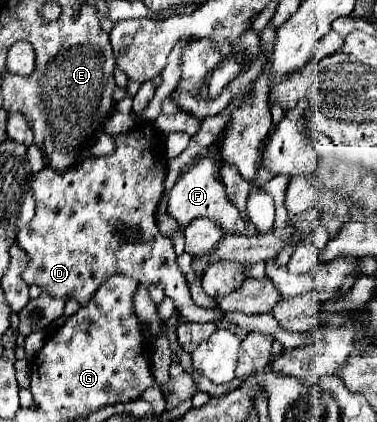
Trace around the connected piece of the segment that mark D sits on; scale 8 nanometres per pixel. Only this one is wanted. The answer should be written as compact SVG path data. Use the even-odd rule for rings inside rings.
M139 123L135 129L115 135L115 151L111 155L83 159L71 171L63 173L47 167L33 177L31 187L37 203L35 217L29 225L21 227L17 235L17 245L29 255L29 265L23 273L23 281L27 285L37 285L51 297L75 299L81 307L85 307L85 303L93 299L97 287L101 287L109 275L129 275L137 279L137 283L163 287L163 293L173 299L175 307L183 309L185 321L217 323L223 317L217 309L201 309L193 303L185 275L179 271L173 243L157 229L155 213L163 197L163 181L167 175L165 139L167 135L157 131L153 123Z

